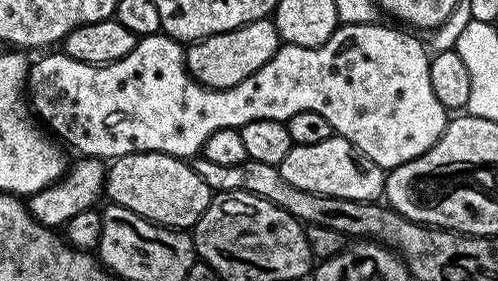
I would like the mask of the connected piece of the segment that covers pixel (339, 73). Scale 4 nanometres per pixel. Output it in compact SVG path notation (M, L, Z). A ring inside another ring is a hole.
M377 21L375 23L345 23L337 26L336 32L321 47L299 47L293 43L284 43L274 53L274 57L270 57L270 61L266 61L266 65L262 65L262 69L258 69L258 73L246 77L246 81L242 81L230 89L222 89L221 91L215 91L212 87L203 87L188 71L188 66L184 60L185 48L180 40L172 39L169 35L163 33L143 36L129 55L120 58L116 62L110 62L106 66L92 66L86 62L76 61L63 51L57 51L57 53L52 51L43 54L46 56L40 58L37 62L35 60L29 66L26 91L37 118L61 142L64 140L72 145L76 150L80 151L78 153L81 156L97 158L101 161L111 161L118 156L138 153L139 151L157 151L158 153L174 155L178 159L188 161L199 156L210 136L222 129L230 129L231 127L239 129L245 127L250 121L262 121L263 119L286 121L290 117L294 117L294 113L313 111L314 113L322 113L322 117L326 117L326 121L330 121L333 132L339 138L350 141L362 153L366 153L366 157L370 157L370 161L374 161L374 165L391 169L402 165L406 161L414 161L419 155L430 150L438 141L438 137L442 137L450 115L449 112L444 110L442 101L438 101L438 97L434 97L434 89L430 85L430 65L428 64L430 55L426 47L426 52L424 52L424 47L415 39L415 37L417 38L415 34L409 33L396 25L383 27L382 24L383 22Z

